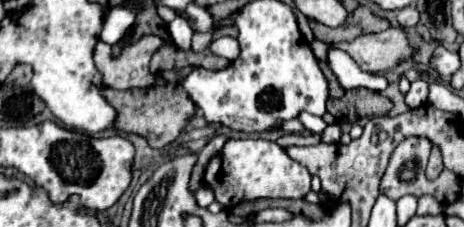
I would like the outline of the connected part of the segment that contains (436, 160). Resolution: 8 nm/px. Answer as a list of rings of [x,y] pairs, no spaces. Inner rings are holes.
[[[434,145],[434,147],[432,147],[432,155],[430,155],[430,163],[428,163],[428,167],[426,167],[426,177],[428,177],[428,179],[436,179],[442,169],[444,169],[444,165],[442,165],[442,153],[440,153],[440,149]]]

